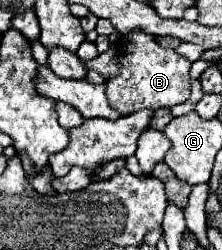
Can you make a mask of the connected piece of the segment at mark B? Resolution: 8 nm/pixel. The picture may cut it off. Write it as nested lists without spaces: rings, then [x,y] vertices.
[[[133,31],[119,39],[119,55],[121,55],[121,73],[107,81],[107,99],[109,105],[121,115],[135,113],[139,109],[171,109],[189,99],[191,83],[189,83],[189,67],[191,61],[177,55],[173,49],[159,47],[153,35],[143,31]]]

